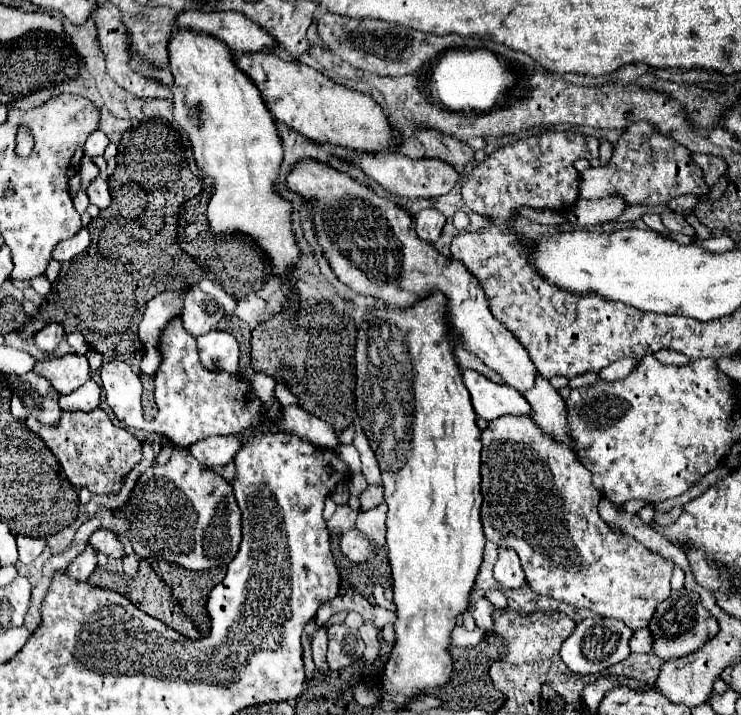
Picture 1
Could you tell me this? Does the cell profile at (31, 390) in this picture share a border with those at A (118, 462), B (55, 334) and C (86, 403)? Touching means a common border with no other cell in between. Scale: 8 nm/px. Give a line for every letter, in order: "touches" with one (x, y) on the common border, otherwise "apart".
A: touches (43, 423)
B: apart
C: touches (58, 403)

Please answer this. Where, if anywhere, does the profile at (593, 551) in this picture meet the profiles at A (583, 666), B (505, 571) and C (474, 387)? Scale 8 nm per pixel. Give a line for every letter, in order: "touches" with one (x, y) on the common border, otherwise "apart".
A: touches (618, 619)
B: touches (519, 560)
C: touches (509, 415)

